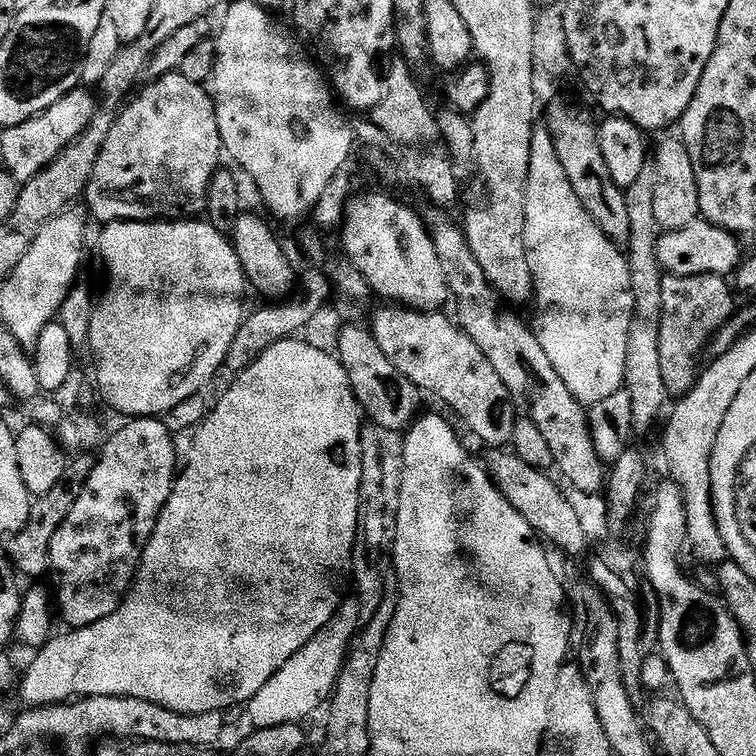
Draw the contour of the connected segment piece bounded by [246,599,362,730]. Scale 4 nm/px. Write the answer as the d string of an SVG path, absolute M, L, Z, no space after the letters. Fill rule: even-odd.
M345 599L334 618L326 622L326 626L254 698L248 701L246 711L252 719L252 728L261 729L282 726L283 724L300 724L307 716L312 716L320 707L329 703L330 697L336 691L336 683L340 677L340 671L344 668L344 662L348 659L348 653L361 631L360 606L355 599Z

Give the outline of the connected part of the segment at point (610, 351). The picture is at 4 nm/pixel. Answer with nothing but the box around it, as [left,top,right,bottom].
[524,130,634,406]

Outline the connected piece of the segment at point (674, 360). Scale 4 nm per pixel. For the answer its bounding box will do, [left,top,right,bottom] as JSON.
[660,274,738,397]

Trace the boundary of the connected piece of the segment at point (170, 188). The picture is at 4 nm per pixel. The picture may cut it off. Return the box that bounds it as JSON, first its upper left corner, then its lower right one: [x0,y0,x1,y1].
[86,70,222,225]

